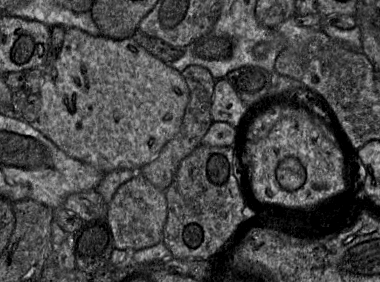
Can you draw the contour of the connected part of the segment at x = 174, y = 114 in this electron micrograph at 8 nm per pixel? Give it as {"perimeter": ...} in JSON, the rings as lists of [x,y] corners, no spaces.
{"perimeter":[[[67,28],[56,59],[43,68],[39,90],[40,110],[34,124],[68,156],[90,164],[106,174],[117,169],[139,171],[159,155],[162,147],[179,132],[189,89],[181,72],[154,57],[132,37],[114,40]]]}

